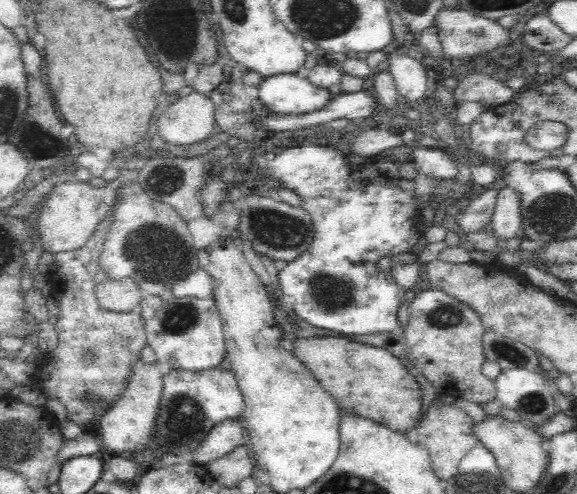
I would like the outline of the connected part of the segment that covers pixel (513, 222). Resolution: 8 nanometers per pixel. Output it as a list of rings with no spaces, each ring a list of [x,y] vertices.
[[[511,186],[501,190],[495,214],[492,216],[492,228],[504,239],[521,235],[523,203],[522,196]]]

